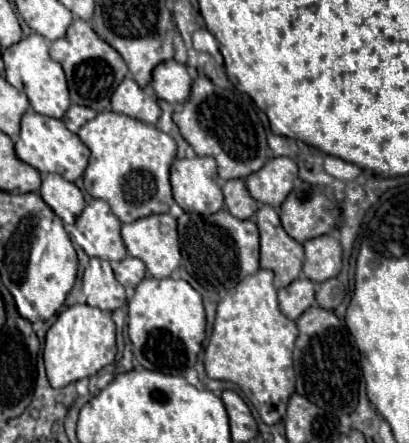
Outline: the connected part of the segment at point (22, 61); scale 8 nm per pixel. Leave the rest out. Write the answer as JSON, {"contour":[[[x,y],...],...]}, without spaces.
{"contour":[[[32,33],[32,35],[24,37],[22,41],[18,41],[16,45],[8,47],[4,51],[4,63],[6,63],[6,81],[20,91],[24,89],[24,93],[36,113],[46,115],[46,117],[56,117],[56,119],[60,119],[66,113],[66,109],[70,107],[66,77],[64,77],[62,67],[50,59],[48,41],[42,35]]]}

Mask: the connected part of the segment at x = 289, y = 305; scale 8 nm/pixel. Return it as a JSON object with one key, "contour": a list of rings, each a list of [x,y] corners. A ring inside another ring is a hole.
{"contour":[[[296,279],[288,287],[278,291],[280,311],[288,319],[298,319],[308,307],[314,305],[314,283],[308,279]]]}

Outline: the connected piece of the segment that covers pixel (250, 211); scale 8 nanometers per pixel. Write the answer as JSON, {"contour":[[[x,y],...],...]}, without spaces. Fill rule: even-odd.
{"contour":[[[232,179],[222,183],[222,193],[224,193],[224,205],[234,217],[238,219],[254,217],[258,203],[250,197],[246,183],[242,179]]]}

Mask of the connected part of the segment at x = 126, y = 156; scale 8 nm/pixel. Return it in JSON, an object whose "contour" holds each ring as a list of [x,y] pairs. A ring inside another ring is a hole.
{"contour":[[[106,111],[88,121],[78,137],[90,149],[90,163],[84,171],[84,189],[92,197],[106,201],[122,223],[166,213],[172,207],[174,199],[168,171],[176,157],[176,141],[170,135],[128,115]]]}

